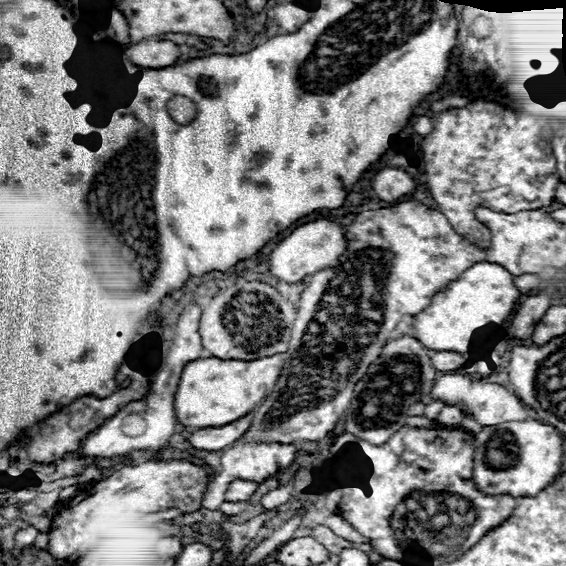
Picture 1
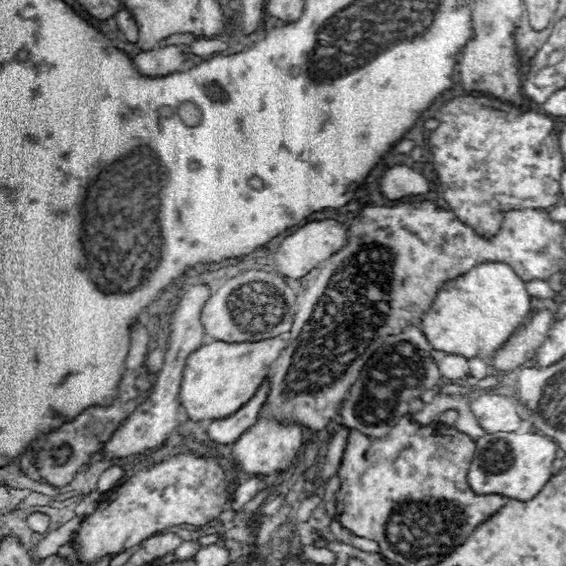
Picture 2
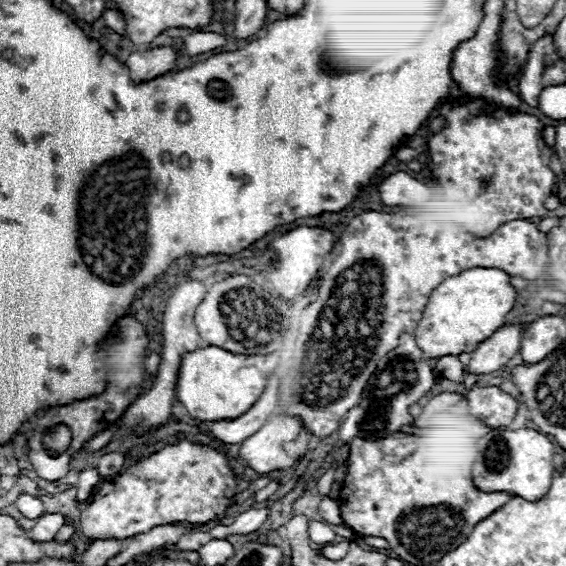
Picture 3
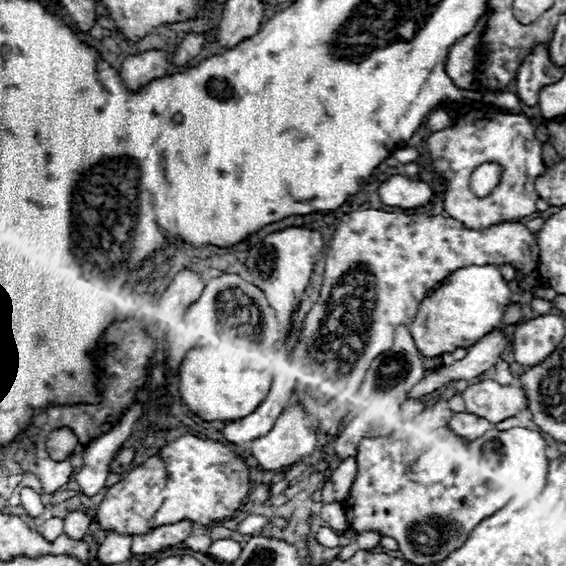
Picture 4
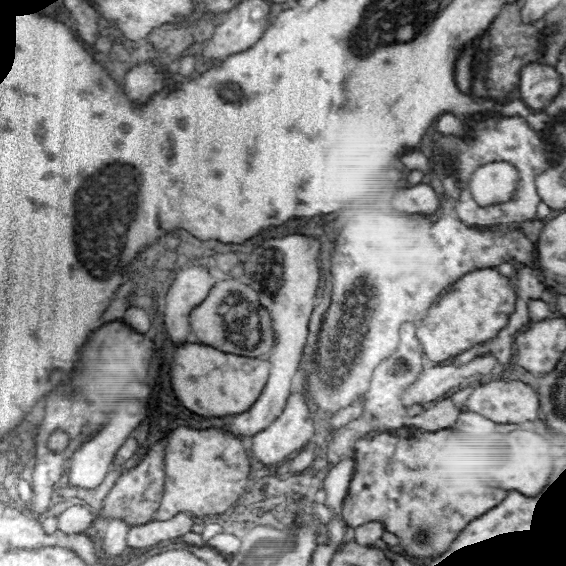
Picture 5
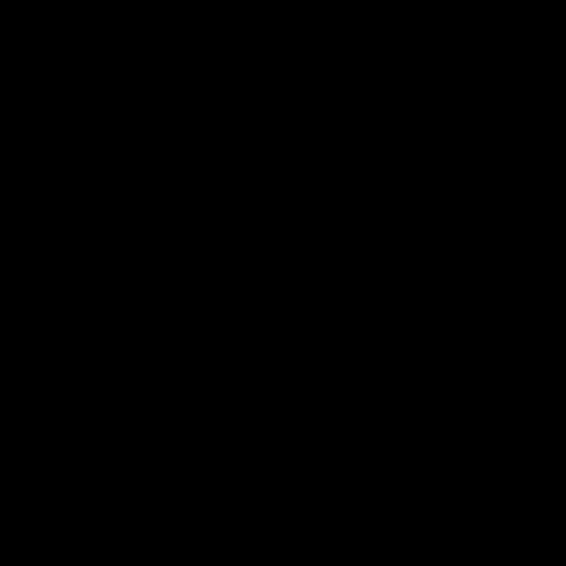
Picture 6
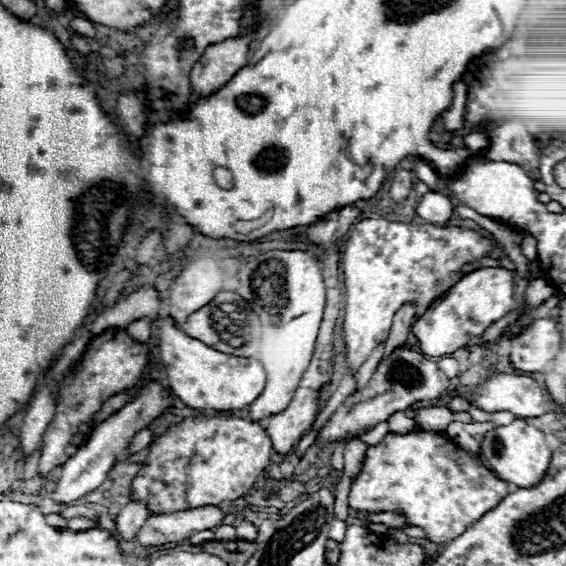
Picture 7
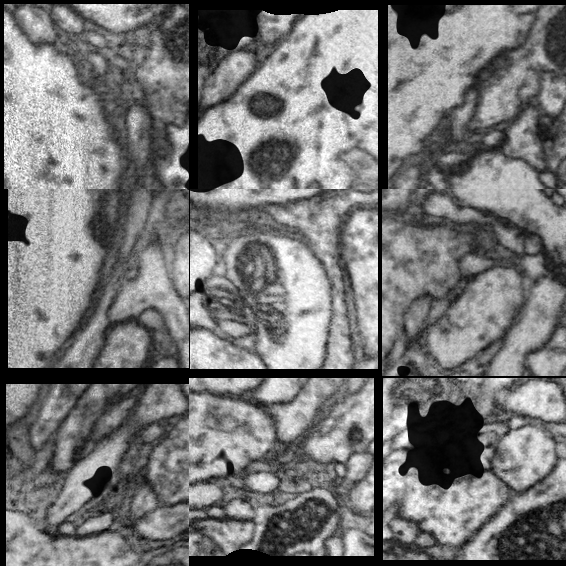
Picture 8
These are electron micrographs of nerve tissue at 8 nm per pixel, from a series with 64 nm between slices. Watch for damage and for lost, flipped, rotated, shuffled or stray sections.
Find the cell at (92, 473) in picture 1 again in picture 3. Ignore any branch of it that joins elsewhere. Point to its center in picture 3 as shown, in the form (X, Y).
(111, 465)

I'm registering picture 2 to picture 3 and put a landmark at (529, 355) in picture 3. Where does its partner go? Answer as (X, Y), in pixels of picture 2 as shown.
(544, 363)

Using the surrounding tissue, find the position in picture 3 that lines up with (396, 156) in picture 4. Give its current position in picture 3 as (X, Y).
(401, 159)

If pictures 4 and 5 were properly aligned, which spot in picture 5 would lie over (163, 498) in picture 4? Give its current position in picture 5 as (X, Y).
(158, 495)

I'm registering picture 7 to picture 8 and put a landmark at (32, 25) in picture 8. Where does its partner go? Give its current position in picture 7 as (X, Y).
(19, 13)

